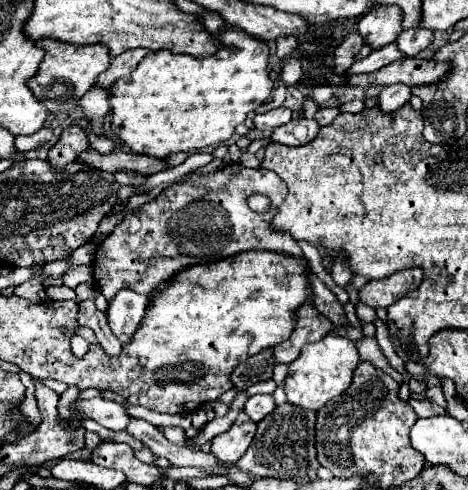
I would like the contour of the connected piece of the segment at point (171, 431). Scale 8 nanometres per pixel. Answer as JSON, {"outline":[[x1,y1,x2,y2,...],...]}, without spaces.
{"outline":[[167,426,167,428,163,428,161,430,163,434,165,434,165,438,169,440,169,442,173,442,173,444,177,444,177,446,187,446,187,436,185,436,185,430,181,430,181,428,175,428,175,426]]}

